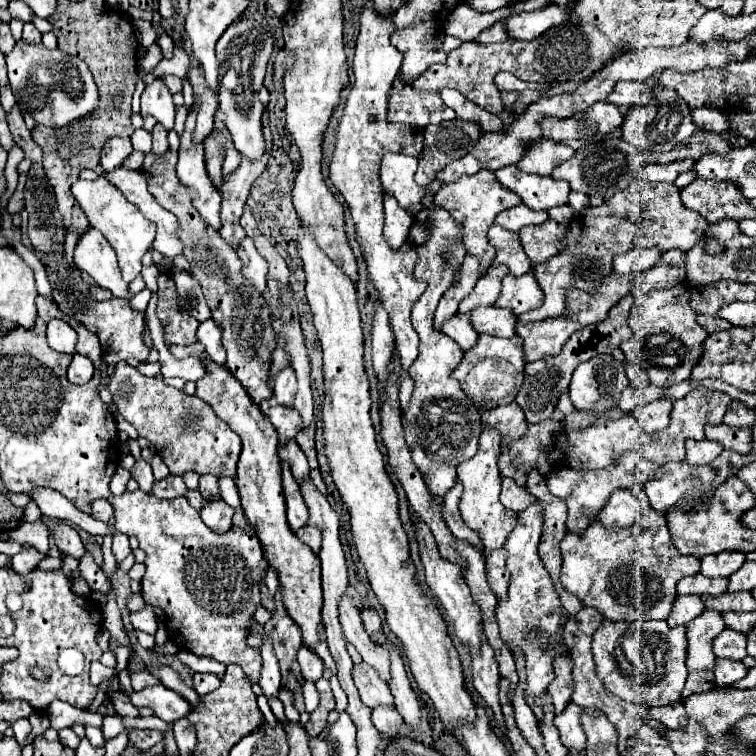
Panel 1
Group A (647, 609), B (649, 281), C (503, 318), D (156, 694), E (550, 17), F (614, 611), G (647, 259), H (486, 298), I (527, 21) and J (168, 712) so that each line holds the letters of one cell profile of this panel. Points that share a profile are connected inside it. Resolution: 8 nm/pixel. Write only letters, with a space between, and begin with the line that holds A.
A F
B
C
D J
E I
G
H

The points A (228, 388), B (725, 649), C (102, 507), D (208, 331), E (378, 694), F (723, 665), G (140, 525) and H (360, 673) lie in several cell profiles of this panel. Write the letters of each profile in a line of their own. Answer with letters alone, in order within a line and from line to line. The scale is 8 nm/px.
A
B
C
D
E H
F
G

